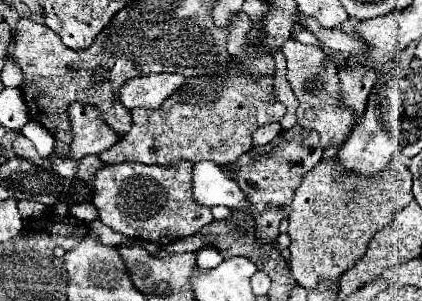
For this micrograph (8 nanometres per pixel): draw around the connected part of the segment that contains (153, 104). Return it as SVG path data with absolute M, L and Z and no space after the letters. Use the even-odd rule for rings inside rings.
M146 74L128 80L120 88L120 102L132 108L160 108L160 104L184 84L180 74Z

